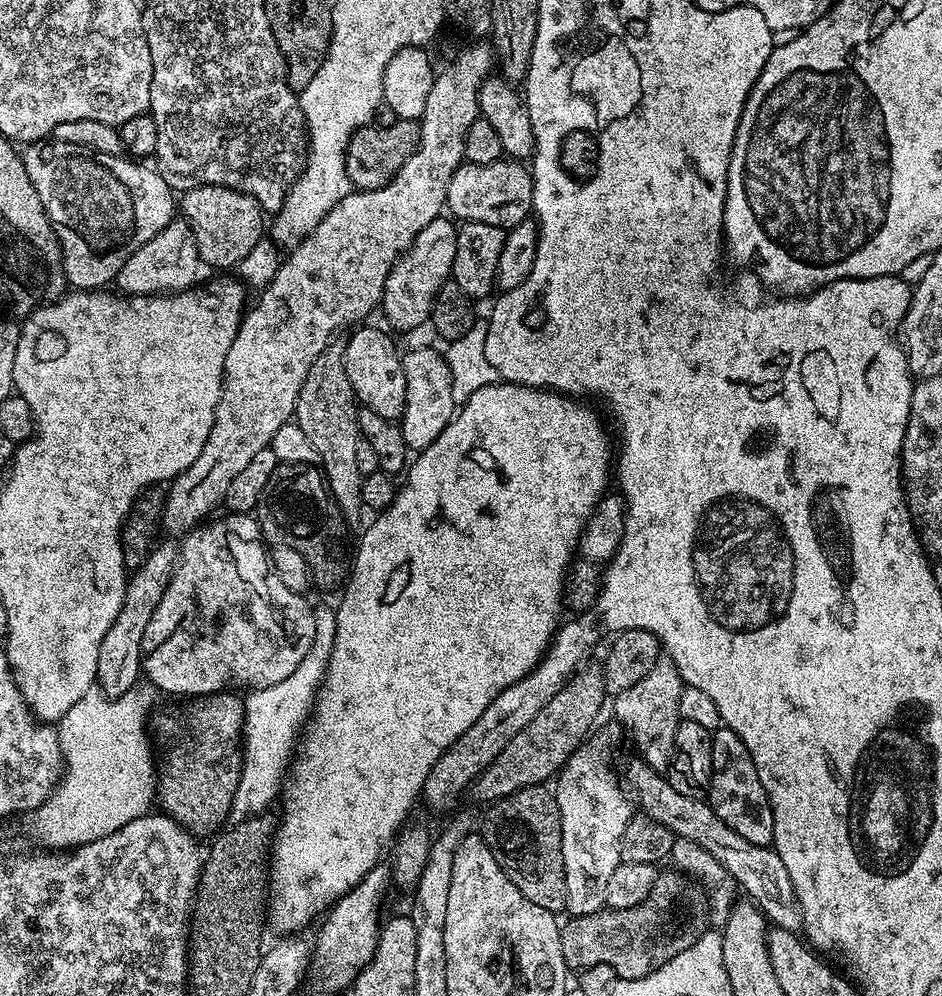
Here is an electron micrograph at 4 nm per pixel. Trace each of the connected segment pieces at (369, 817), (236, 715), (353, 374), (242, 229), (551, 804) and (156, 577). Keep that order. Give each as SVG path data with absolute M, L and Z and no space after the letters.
M497 382L490 386L484 386L482 390L476 390L457 411L456 415L452 417L452 421L448 423L446 430L442 430L442 434L438 434L438 438L434 438L434 442L430 442L430 446L419 449L415 453L414 459L407 465L406 475L403 477L403 480L405 479L404 484L402 480L394 502L390 502L390 506L379 513L375 517L376 521L361 534L360 545L356 548L356 557L351 557L350 571L342 588L344 597L341 598L340 604L337 603L335 605L336 629L334 630L334 648L330 650L330 658L324 671L324 678L320 681L320 687L316 689L316 699L312 702L310 715L302 729L302 735L298 740L298 747L294 752L294 759L287 769L282 781L282 791L278 796L280 812L278 811L276 834L272 837L270 871L266 885L266 908L270 913L271 927L273 924L280 931L278 933L299 933L299 928L306 927L311 922L312 915L315 912L321 911L320 913L323 913L329 905L350 891L375 864L381 863L383 856L380 855L383 852L385 855L386 849L395 841L397 832L404 826L408 818L406 816L411 812L412 807L415 806L416 800L418 804L418 801L421 799L424 783L434 766L434 762L438 762L438 758L442 758L442 754L447 752L449 746L458 738L462 738L462 734L466 734L466 730L470 730L470 726L474 726L474 722L478 722L478 718L482 718L482 710L486 710L486 706L490 706L490 702L494 702L494 698L498 698L498 694L502 694L502 690L506 690L506 686L514 686L514 682L526 678L526 674L530 674L530 670L536 668L536 663L539 660L543 660L544 653L547 652L548 645L552 643L556 635L556 629L562 620L560 612L562 613L562 605L564 603L564 575L568 573L569 567L577 555L580 535L584 533L584 527L590 518L590 514L596 509L600 499L609 491L608 476L610 480L610 473L614 468L613 441L612 444L608 441L608 432L600 425L600 420L596 417L595 410L587 408L584 404L587 403L571 396L565 396L559 392L507 382Z
M227 691L199 697L195 704L192 717L182 717L180 724L170 716L160 716L157 720L155 717L155 731L157 728L169 744L164 757L158 760L155 799L159 807L160 804L164 807L163 815L181 824L193 836L205 838L225 827L224 819L229 819L232 810L240 777L244 702L239 695Z
M360 326L344 344L344 365L346 378L354 390L357 401L363 407L382 414L382 418L399 421L406 406L406 374L402 370L402 352L380 328Z
M226 186L191 188L178 200L183 219L192 227L201 265L235 269L266 236L266 213L253 196Z
M530 785L504 796L491 805L482 835L498 866L542 910L557 914L565 911L566 870L562 862L562 822L558 802L551 787Z
M161 539L153 547L146 558L146 562L135 569L128 577L128 586L122 608L118 610L118 618L114 618L114 626L106 630L106 638L102 638L98 650L98 670L96 671L96 684L106 696L121 696L137 687L142 676L142 653L140 647L146 634L146 626L150 618L154 618L154 610L158 610L158 602L162 602L162 594L176 568L178 548L174 543Z

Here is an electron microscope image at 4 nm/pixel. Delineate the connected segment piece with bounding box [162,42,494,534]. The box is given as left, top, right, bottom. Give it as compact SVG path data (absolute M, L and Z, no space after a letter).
M472 42L442 72L437 71L430 94L427 95L425 112L418 121L420 141L395 178L373 192L354 190L342 198L342 202L338 202L338 206L334 206L334 210L330 210L330 214L318 222L312 233L281 259L280 269L257 295L260 297L256 305L253 308L251 305L245 311L238 334L230 346L230 354L226 354L224 389L218 398L210 438L206 438L202 454L198 454L198 458L194 458L188 469L171 481L167 489L162 517L165 529L168 527L172 532L187 534L201 522L207 521L216 507L219 509L223 505L226 490L230 490L230 482L234 482L234 477L250 463L250 458L254 458L258 450L271 445L274 434L278 434L283 424L293 419L302 382L306 382L310 366L314 366L317 358L333 343L335 336L332 335L343 324L356 326L367 321L364 319L381 307L383 290L392 267L414 242L419 231L440 218L445 211L450 178L454 170L465 163L466 130L470 130L470 126L480 116L480 88L493 72L494 52L484 42Z

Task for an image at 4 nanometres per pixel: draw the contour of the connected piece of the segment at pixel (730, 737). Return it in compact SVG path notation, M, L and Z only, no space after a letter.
M723 726L712 733L712 781L706 799L714 814L718 814L718 818L722 818L734 834L742 834L742 838L746 838L746 842L754 842L754 846L772 844L774 814L766 790L758 778L758 770L754 770L754 758L750 758L746 742L742 742L734 730Z

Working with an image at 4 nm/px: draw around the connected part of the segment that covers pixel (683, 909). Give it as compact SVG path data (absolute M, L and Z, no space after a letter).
M675 870L661 871L650 894L638 906L626 910L608 908L589 916L573 916L563 921L560 929L562 958L574 970L605 964L616 971L621 980L646 978L655 968L674 954L682 954L700 937L706 920L706 896L687 884Z

